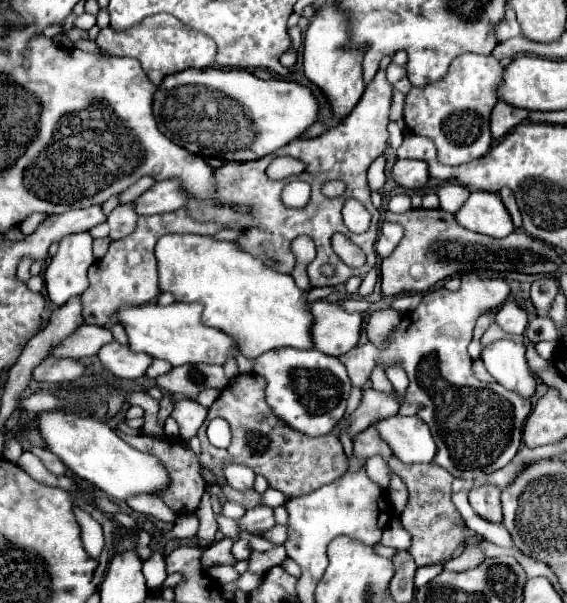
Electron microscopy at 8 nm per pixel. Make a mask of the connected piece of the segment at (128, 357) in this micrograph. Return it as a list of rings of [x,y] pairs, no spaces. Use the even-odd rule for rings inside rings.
[[[108,342],[98,350],[98,358],[106,370],[110,370],[118,378],[136,380],[144,376],[152,358],[148,354],[130,354],[128,346],[120,346],[118,342]]]

